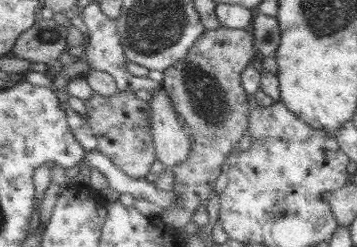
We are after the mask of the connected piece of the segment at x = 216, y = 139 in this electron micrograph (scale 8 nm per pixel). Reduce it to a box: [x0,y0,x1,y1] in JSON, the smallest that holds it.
[161,28,257,228]

